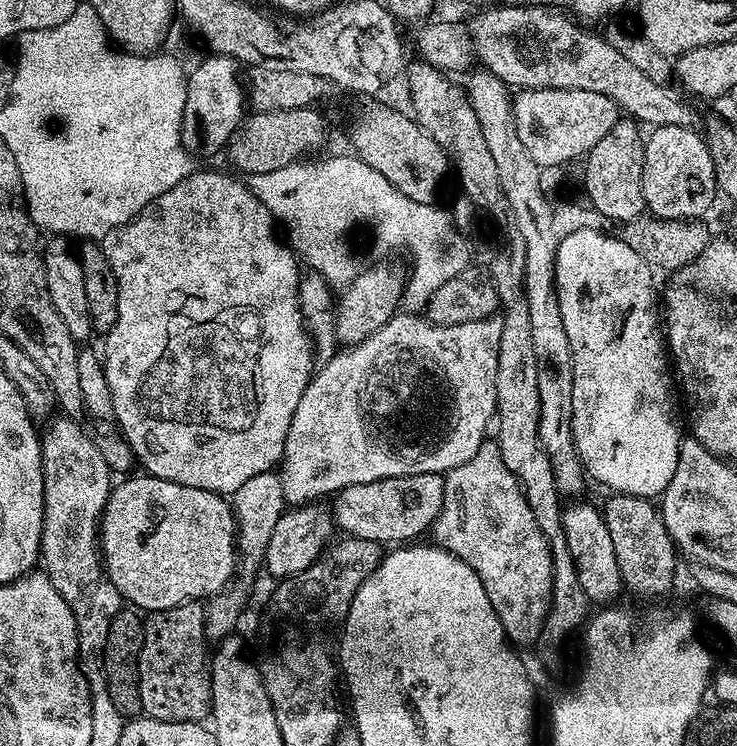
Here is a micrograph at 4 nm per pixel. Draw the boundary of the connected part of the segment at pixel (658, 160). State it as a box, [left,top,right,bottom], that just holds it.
[642,124,718,220]

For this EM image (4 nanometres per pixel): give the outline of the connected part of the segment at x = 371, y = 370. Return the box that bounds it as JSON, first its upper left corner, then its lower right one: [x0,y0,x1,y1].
[278,314,503,505]

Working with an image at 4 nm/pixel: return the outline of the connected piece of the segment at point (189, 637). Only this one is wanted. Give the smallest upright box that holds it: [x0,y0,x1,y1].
[138,602,212,722]

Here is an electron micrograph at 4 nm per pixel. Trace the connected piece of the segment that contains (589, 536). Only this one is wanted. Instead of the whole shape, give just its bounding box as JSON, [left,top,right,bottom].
[560,502,625,606]

